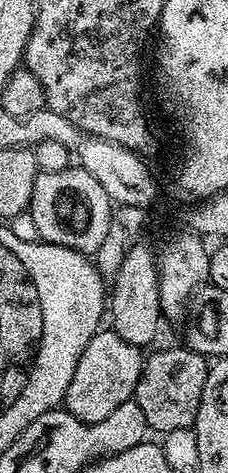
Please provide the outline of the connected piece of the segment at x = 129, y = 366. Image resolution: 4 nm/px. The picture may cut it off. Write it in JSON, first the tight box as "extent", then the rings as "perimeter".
{"extent":[63,327,145,425],"perimeter":[[[110,327],[97,329],[90,343],[86,343],[86,351],[82,351],[78,367],[74,367],[74,379],[70,379],[70,387],[66,387],[63,408],[85,425],[102,423],[102,419],[117,407],[122,407],[122,403],[133,400],[145,360],[141,346],[126,343],[126,339]]]}

